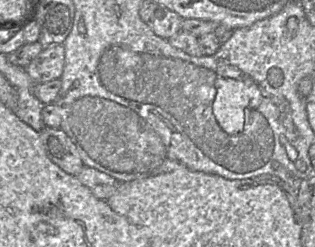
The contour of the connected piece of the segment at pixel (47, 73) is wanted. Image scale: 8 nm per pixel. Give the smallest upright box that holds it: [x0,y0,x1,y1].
[25,44,65,83]

